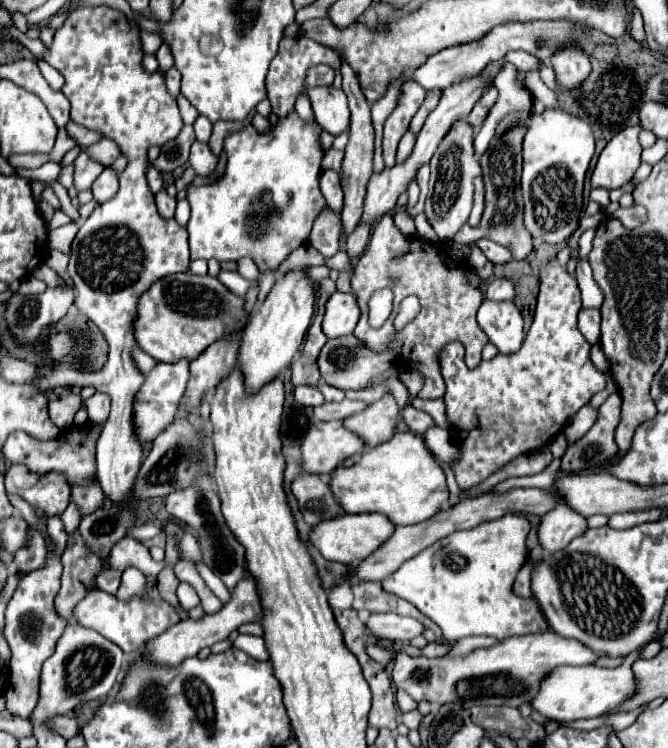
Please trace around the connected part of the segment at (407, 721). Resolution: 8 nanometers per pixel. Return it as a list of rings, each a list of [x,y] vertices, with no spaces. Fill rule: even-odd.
[[[411,710],[411,712],[405,712],[405,714],[401,716],[401,722],[403,722],[409,730],[417,730],[421,718],[423,718],[423,716],[421,716],[417,710]]]

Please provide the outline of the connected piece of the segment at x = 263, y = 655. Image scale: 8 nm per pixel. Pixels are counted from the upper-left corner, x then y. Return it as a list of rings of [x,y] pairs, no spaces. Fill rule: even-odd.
[[[239,634],[233,644],[237,648],[241,648],[243,652],[247,652],[255,660],[269,660],[269,653],[267,652],[263,637],[251,636],[251,634]]]

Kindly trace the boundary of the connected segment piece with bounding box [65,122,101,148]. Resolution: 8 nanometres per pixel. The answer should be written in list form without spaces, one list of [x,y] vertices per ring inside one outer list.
[[[69,122],[69,124],[65,126],[65,130],[67,130],[67,134],[77,142],[79,148],[87,148],[87,146],[95,144],[97,140],[101,140],[101,134],[97,134],[97,132],[93,132],[93,130],[87,130],[87,128],[83,128],[83,126],[75,124],[75,122]]]

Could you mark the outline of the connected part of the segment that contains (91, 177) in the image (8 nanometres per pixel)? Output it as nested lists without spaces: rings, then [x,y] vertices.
[[[81,150],[81,154],[75,158],[73,166],[75,166],[73,184],[75,184],[77,192],[81,192],[81,190],[89,190],[91,184],[95,182],[95,178],[103,172],[103,166],[101,166],[99,162],[91,160],[91,158],[87,156],[85,150]]]

